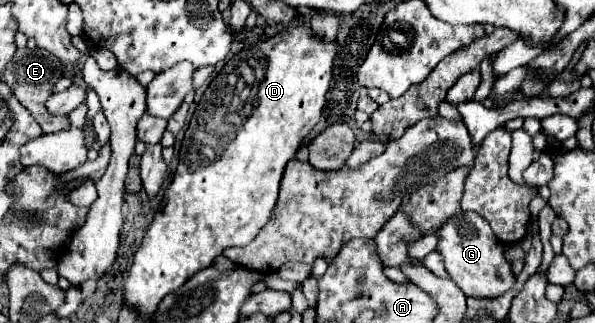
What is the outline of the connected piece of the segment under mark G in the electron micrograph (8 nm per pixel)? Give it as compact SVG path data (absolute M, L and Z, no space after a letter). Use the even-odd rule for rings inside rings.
M458 213L438 229L440 243L438 251L444 257L446 271L456 285L474 299L496 299L510 291L516 285L516 273L512 271L510 261L504 255L504 245L494 237L488 221L476 213Z

